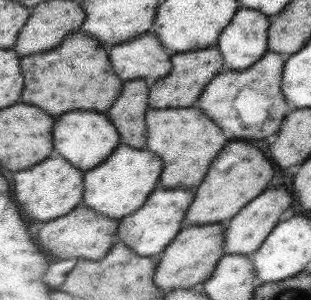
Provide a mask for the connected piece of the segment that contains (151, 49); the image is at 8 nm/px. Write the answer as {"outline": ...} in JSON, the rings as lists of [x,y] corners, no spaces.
{"outline":[[[151,31],[110,49],[114,71],[124,81],[142,78],[148,79],[148,85],[152,85],[161,77],[166,77],[173,66],[170,61],[172,55]]]}

